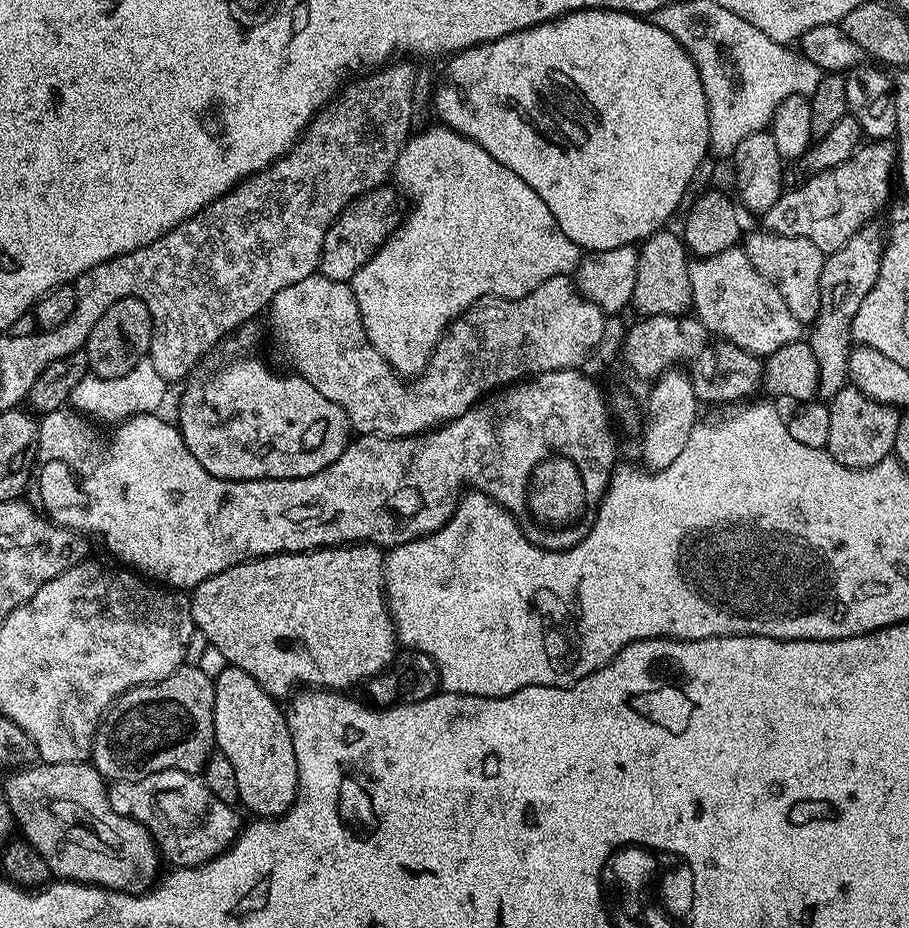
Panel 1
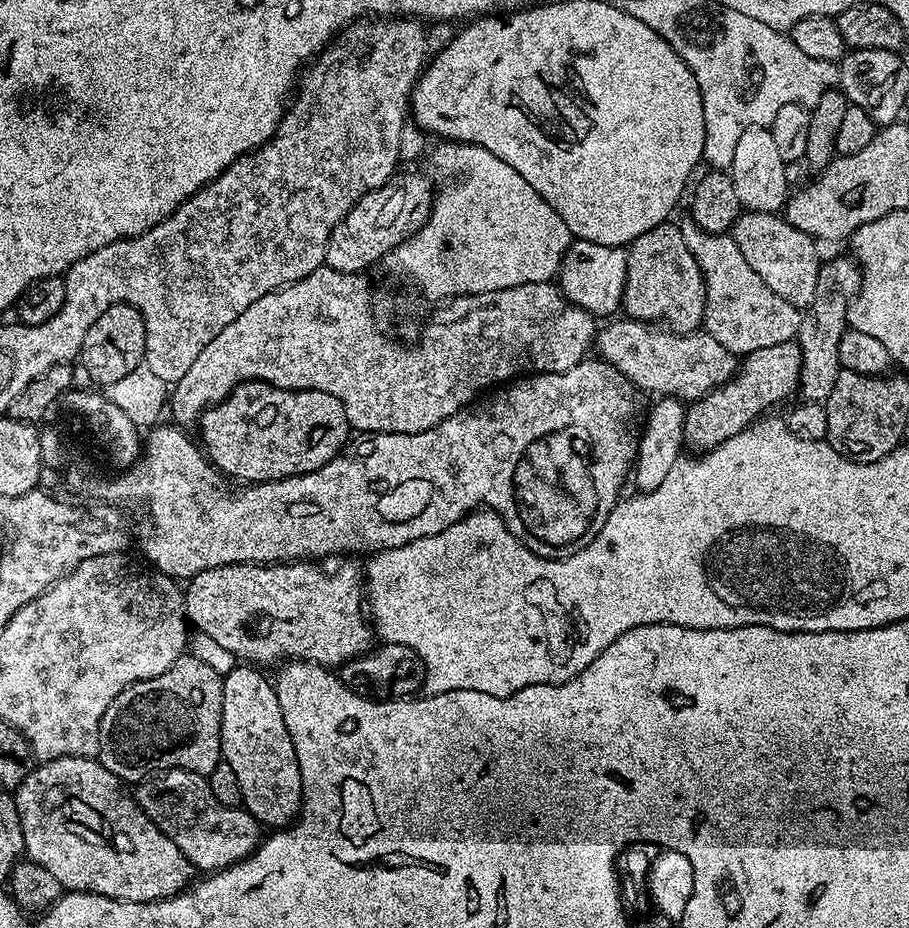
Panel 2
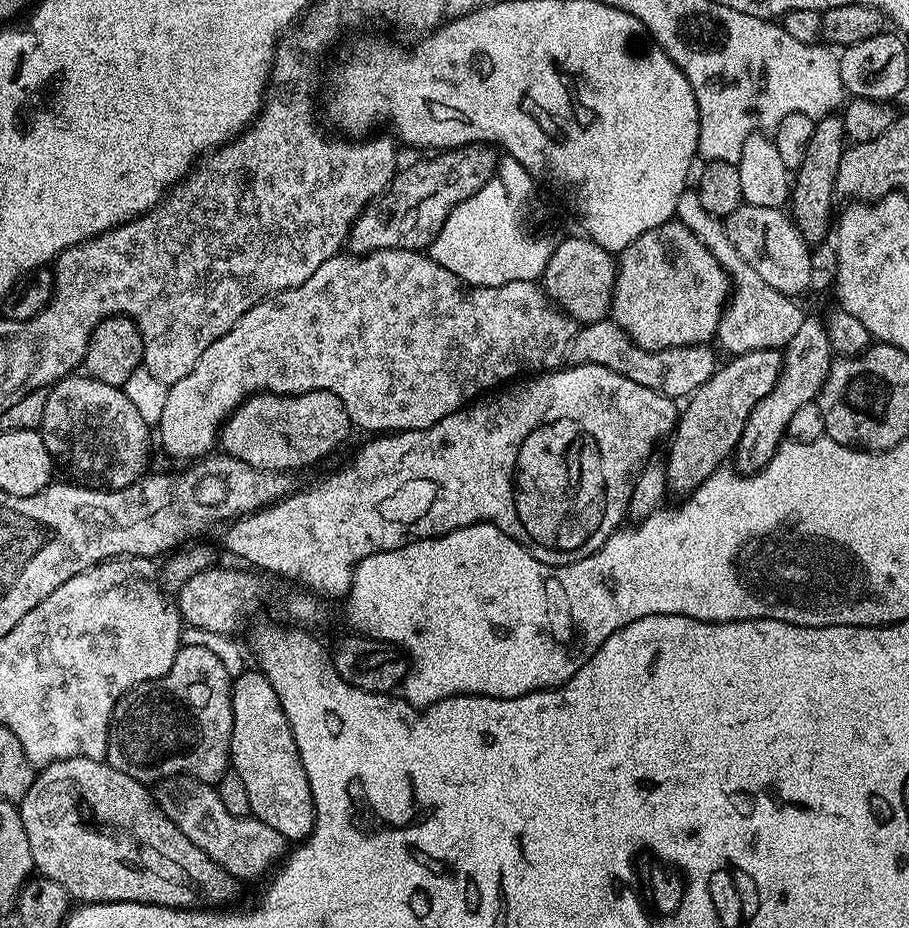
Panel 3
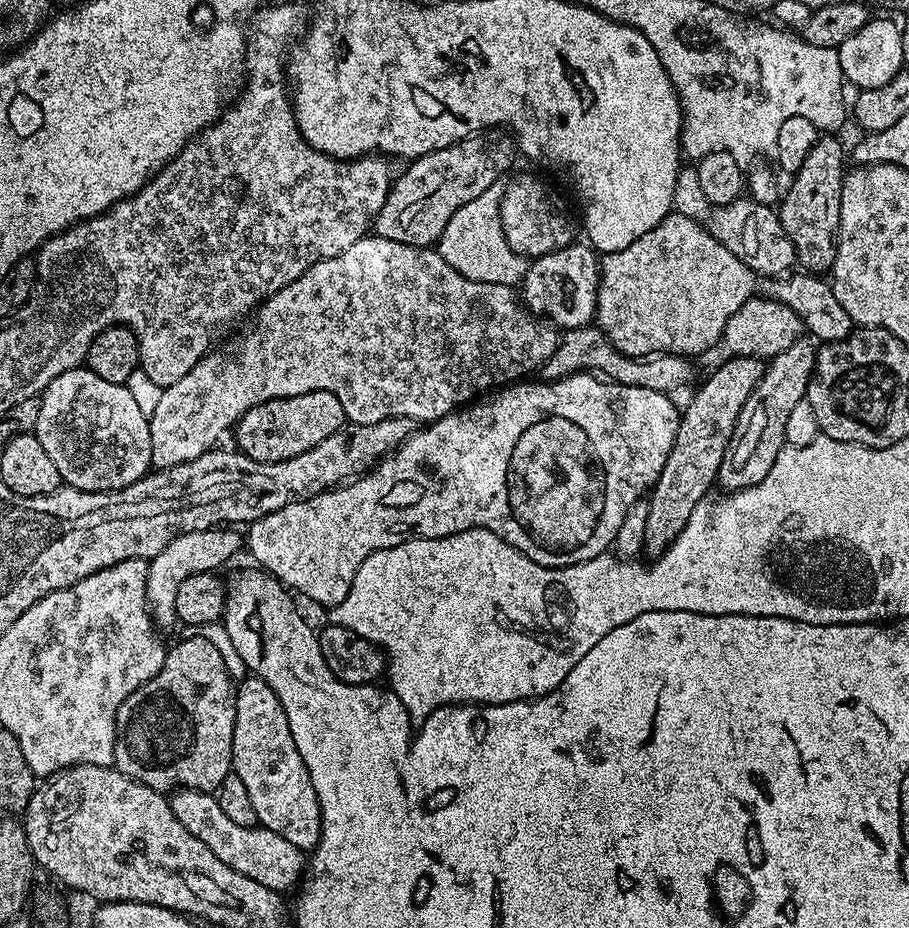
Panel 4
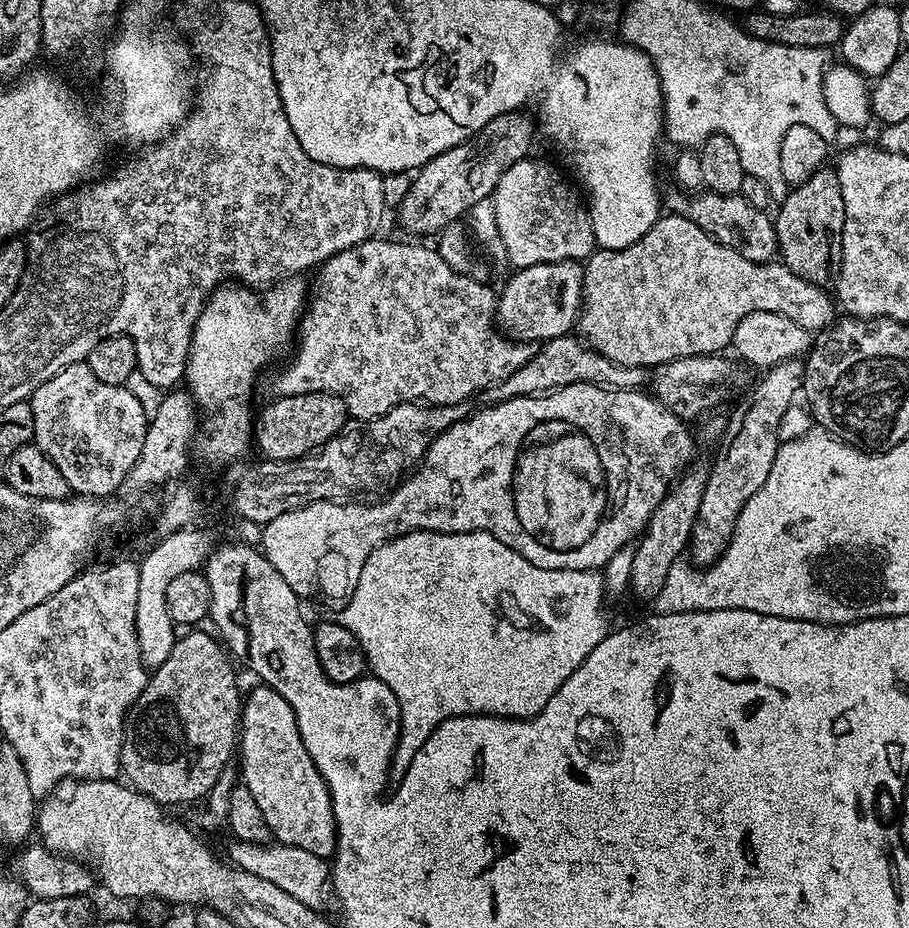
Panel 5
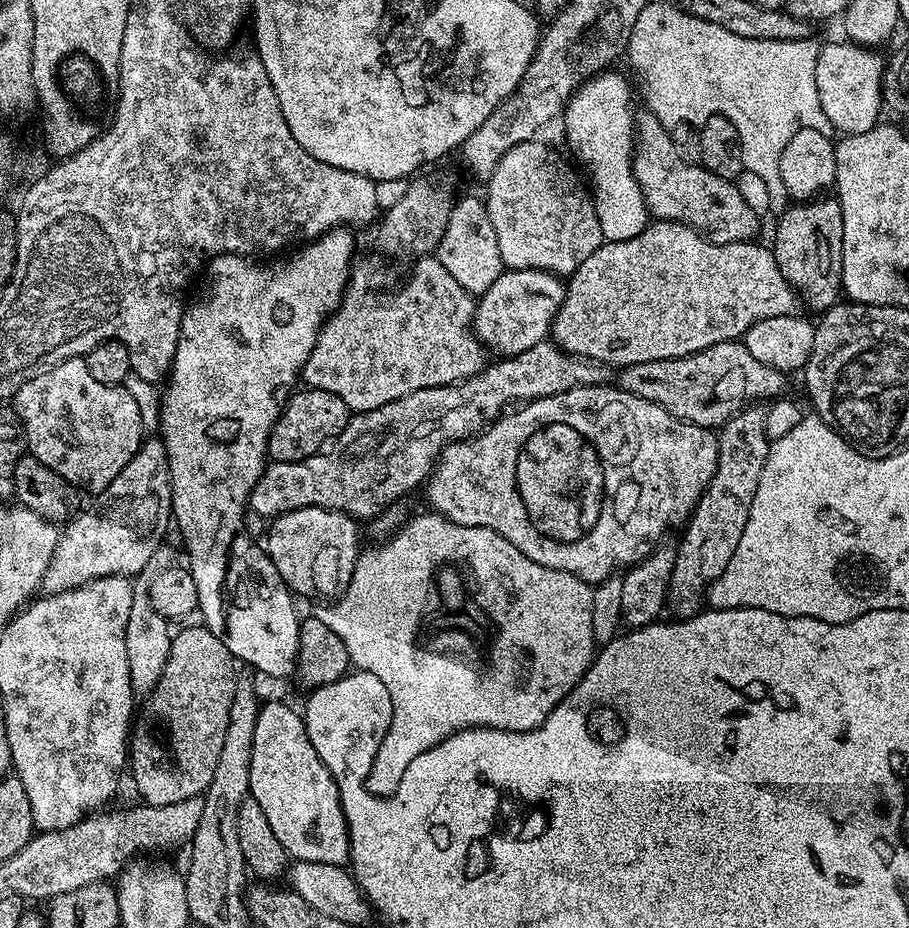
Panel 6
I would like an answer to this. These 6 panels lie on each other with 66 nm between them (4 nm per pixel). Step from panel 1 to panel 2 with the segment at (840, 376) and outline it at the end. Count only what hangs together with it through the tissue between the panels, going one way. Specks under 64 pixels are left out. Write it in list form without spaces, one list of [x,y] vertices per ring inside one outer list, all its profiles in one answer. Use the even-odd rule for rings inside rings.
[[[847,255],[836,256],[833,260],[825,259],[820,266],[818,286],[814,290],[814,302],[803,309],[796,345],[802,354],[799,395],[808,402],[827,400],[834,382],[842,370],[840,367],[840,342],[842,334],[848,328],[848,305],[850,298],[860,289],[860,266],[855,259]]]

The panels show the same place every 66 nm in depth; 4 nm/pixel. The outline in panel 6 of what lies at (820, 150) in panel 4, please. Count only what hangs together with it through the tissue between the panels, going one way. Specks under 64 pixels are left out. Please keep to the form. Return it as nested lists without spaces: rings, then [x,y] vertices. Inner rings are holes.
[[[813,198],[793,203],[779,213],[776,237],[770,241],[778,270],[790,282],[797,297],[823,314],[841,299],[842,282],[842,206],[835,198]]]

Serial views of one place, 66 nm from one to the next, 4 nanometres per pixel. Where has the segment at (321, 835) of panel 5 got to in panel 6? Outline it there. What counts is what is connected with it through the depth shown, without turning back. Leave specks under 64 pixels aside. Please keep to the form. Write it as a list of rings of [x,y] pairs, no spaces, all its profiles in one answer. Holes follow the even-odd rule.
[[[261,703],[258,722],[254,725],[254,754],[250,758],[251,799],[262,806],[266,813],[266,822],[270,822],[270,830],[274,830],[274,838],[282,842],[293,861],[330,862],[341,866],[349,863],[350,838],[348,823],[344,817],[344,807],[340,801],[340,791],[336,779],[330,770],[318,758],[318,750],[310,742],[308,728],[304,725],[303,715],[296,712],[288,704]]]

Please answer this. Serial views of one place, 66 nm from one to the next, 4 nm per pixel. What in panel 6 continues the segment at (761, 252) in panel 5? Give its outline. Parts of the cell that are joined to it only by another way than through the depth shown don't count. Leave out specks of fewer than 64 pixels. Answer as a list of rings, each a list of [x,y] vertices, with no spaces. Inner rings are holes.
[[[644,110],[642,112],[641,116],[639,113],[634,120],[634,128],[638,133],[638,143],[635,145],[632,157],[632,173],[636,175],[636,181],[644,195],[649,217],[685,224],[687,228],[692,228],[701,236],[713,240],[715,244],[746,244],[755,241],[759,237],[756,235],[760,232],[762,220],[743,198],[739,192],[738,184],[718,178],[718,174],[706,170],[701,163],[688,164],[684,160],[684,155],[680,153],[673,133],[662,126],[662,122],[652,111]]]

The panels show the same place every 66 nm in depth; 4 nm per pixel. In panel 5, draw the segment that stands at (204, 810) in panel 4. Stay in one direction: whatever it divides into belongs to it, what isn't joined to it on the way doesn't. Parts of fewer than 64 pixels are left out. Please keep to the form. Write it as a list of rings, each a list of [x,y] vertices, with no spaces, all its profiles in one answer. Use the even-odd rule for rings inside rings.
[[[236,840],[233,843],[231,863],[250,874],[258,874],[258,878],[266,878],[266,882],[274,882],[278,890],[286,890],[293,898],[298,898],[306,906],[317,910],[325,906],[324,899],[330,896],[330,864],[325,857],[310,854],[310,850],[298,850],[298,846],[269,842],[267,844],[251,844]]]

